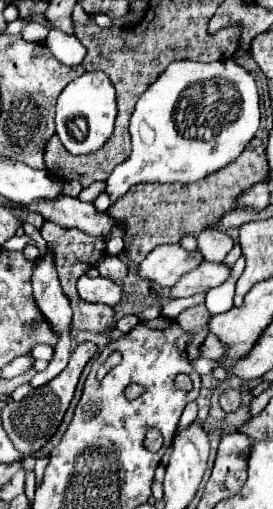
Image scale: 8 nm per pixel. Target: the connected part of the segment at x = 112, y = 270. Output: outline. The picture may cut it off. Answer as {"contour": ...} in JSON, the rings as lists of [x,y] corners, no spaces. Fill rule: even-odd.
{"contour":[[[102,256],[98,262],[96,262],[96,268],[100,270],[100,276],[106,276],[106,278],[124,278],[126,276],[126,264],[118,258],[118,256]]]}

